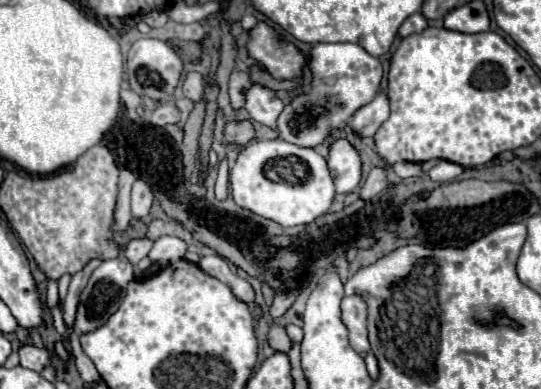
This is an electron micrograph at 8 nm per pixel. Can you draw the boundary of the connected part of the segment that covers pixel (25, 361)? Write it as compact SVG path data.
M22 346L20 348L20 366L40 372L50 364L50 354L44 348L34 348L34 346Z

